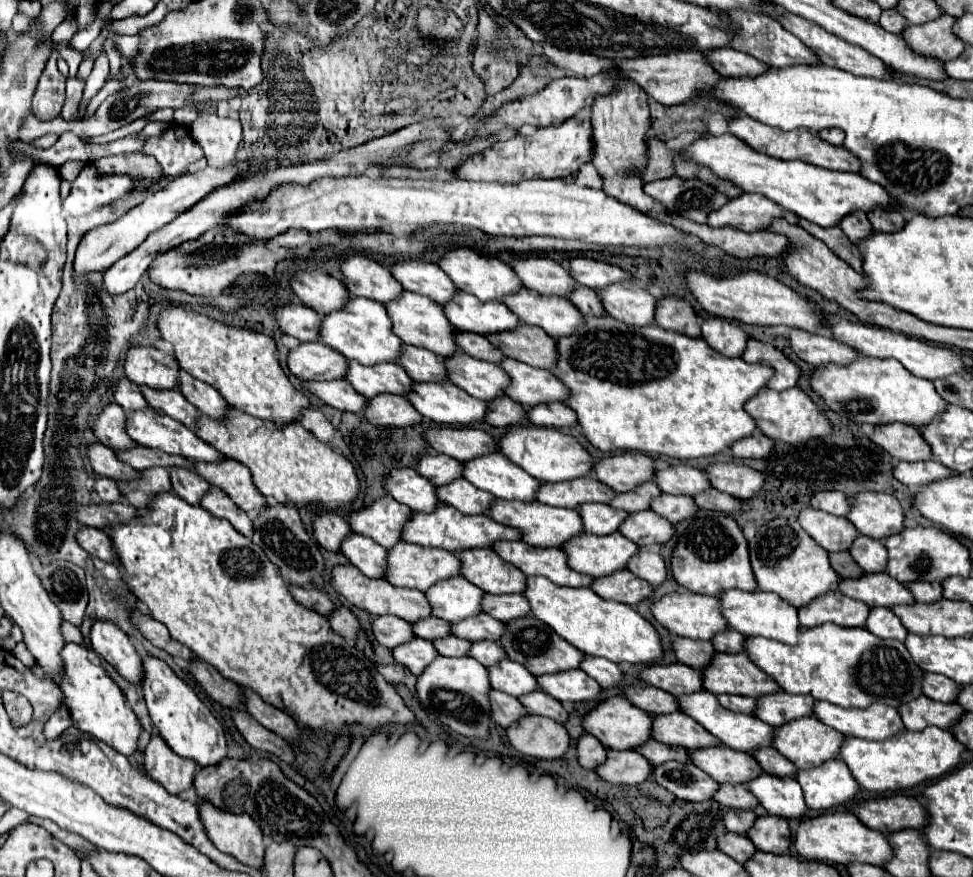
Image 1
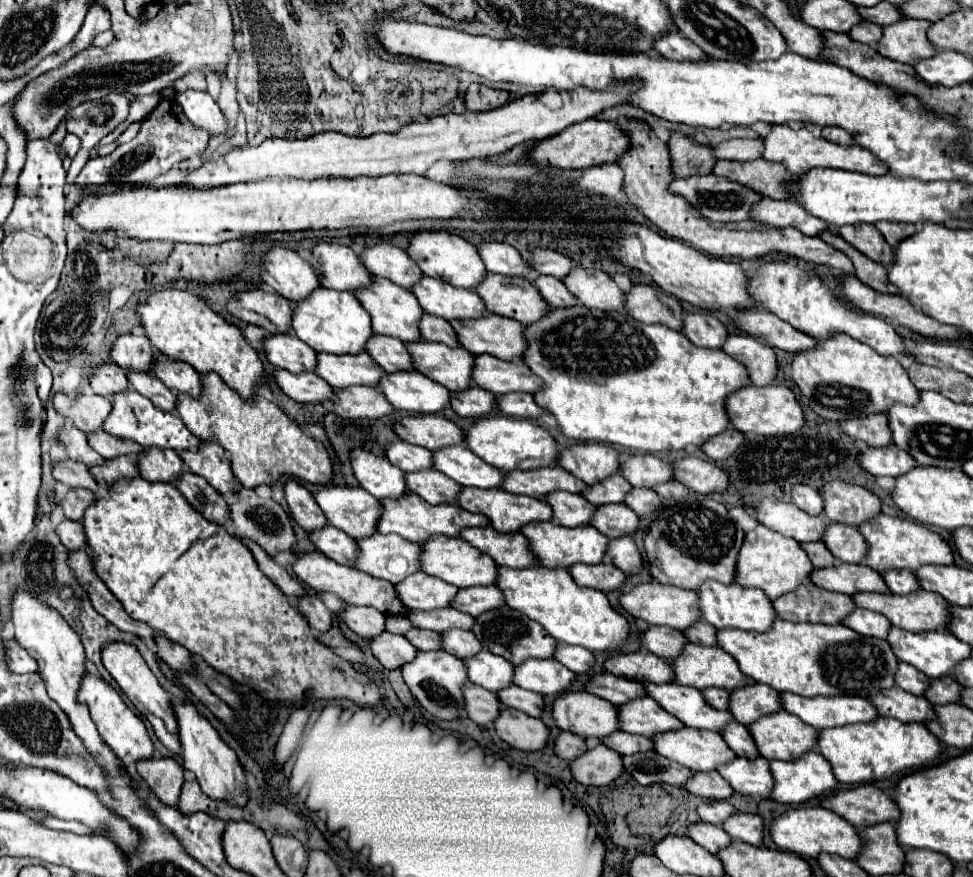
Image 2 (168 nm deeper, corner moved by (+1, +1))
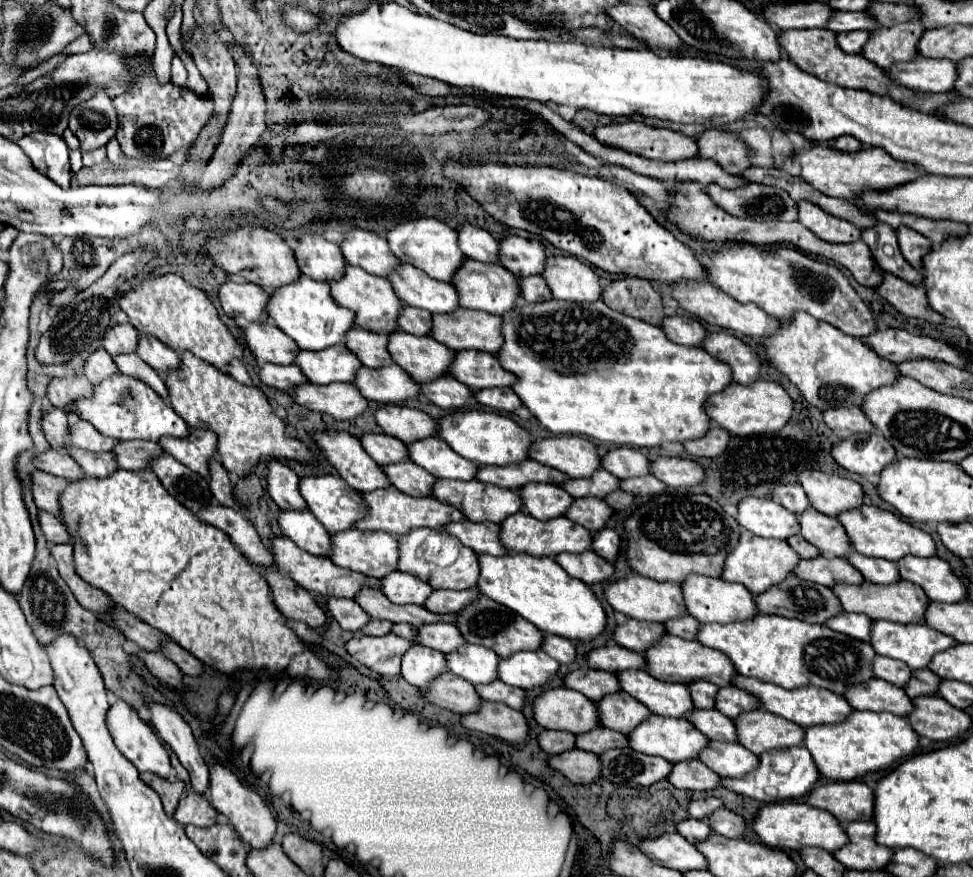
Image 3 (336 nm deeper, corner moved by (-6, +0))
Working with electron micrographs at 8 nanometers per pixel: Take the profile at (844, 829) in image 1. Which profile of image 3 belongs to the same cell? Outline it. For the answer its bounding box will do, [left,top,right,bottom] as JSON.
[752,801,846,853]

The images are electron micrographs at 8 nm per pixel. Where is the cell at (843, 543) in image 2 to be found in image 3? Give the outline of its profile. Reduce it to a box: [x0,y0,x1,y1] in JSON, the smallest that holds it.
[796,509,852,557]

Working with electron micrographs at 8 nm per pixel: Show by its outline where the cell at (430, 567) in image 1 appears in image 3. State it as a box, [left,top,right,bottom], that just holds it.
[326,529,398,577]

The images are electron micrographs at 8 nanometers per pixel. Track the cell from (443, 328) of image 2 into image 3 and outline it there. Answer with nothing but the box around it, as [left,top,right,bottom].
[396,305,432,335]

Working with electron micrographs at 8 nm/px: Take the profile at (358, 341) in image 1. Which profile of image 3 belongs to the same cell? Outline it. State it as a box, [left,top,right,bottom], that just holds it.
[266,275,354,351]

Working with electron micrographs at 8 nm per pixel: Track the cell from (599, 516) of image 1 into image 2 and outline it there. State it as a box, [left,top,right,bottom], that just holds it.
[545,492,597,528]

